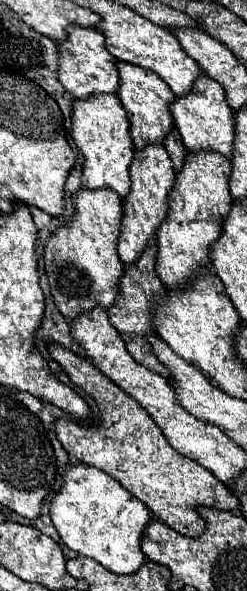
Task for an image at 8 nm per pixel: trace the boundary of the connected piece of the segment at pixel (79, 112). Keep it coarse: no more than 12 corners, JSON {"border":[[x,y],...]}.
{"border":[[118,96],[72,102],[82,186],[124,198],[134,144]]}

